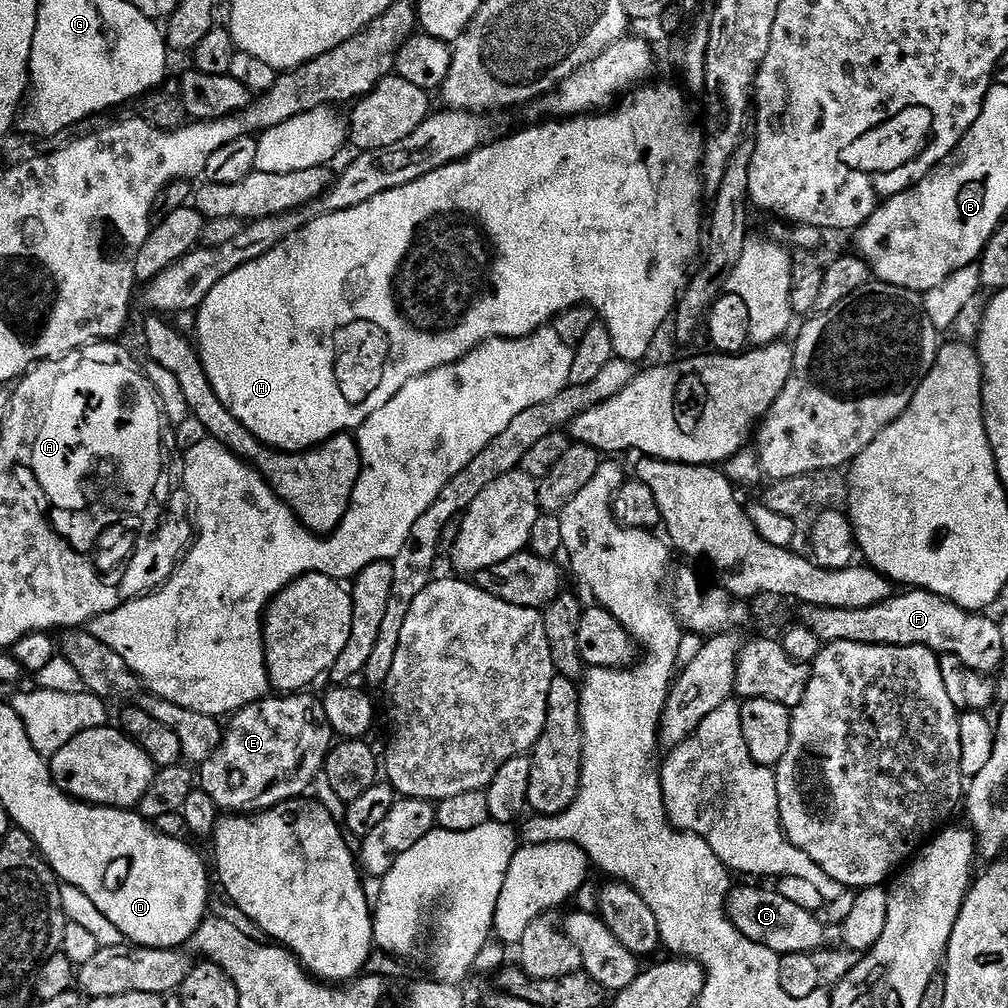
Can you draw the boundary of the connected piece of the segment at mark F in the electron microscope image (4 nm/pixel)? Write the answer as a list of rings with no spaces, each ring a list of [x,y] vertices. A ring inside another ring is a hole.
[[[904,590],[901,594],[893,594],[878,606],[866,606],[862,610],[838,610],[837,608],[803,609],[802,623],[818,634],[821,642],[833,644],[834,642],[858,642],[859,644],[881,644],[882,646],[918,646],[930,649],[940,656],[953,656],[961,660],[970,670],[993,674],[1003,666],[1006,654],[1002,650],[1002,630],[995,619],[991,620],[984,612],[971,612],[962,606],[950,603],[933,592],[923,590]]]

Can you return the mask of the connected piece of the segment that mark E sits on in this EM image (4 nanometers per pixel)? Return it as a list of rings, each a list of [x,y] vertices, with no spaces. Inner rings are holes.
[[[272,694],[263,700],[254,702],[250,706],[246,706],[242,710],[233,712],[230,719],[227,721],[224,728],[224,737],[218,746],[218,750],[214,750],[214,754],[210,754],[210,758],[206,758],[204,764],[199,765],[198,768],[198,788],[199,791],[210,794],[210,798],[214,800],[217,808],[224,814],[255,814],[258,812],[265,812],[268,808],[278,806],[287,800],[295,800],[303,797],[304,792],[315,785],[318,777],[323,773],[324,762],[328,759],[328,753],[334,747],[334,733],[330,722],[326,718],[326,710],[324,709],[323,699],[319,695],[308,696],[312,694]]]

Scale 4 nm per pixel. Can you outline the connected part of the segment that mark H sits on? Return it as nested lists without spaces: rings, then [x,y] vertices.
[[[648,82],[643,86],[633,87],[630,94],[625,95],[615,105],[614,113],[616,112],[616,116],[608,116],[612,114],[585,114],[567,118],[548,118],[540,122],[544,124],[536,124],[533,128],[524,128],[521,132],[514,133],[513,136],[504,136],[501,140],[499,138],[493,139],[485,144],[483,148],[478,149],[477,152],[469,154],[465,160],[456,160],[452,164],[442,166],[438,170],[434,170],[430,174],[426,174],[422,178],[418,178],[401,188],[386,190],[382,194],[378,194],[370,202],[362,202],[362,206],[354,206],[350,210],[342,210],[341,212],[326,212],[317,215],[316,219],[311,220],[306,227],[299,228],[297,232],[287,236],[281,244],[274,246],[274,250],[270,250],[270,254],[266,254],[262,258],[258,258],[254,262],[234,270],[234,274],[226,274],[226,278],[222,278],[222,282],[218,282],[218,286],[214,286],[214,290],[210,290],[210,294],[206,294],[206,298],[200,304],[196,313],[196,329],[194,331],[194,340],[198,345],[200,361],[206,370],[206,378],[210,378],[210,386],[214,390],[214,394],[218,394],[222,406],[226,406],[226,410],[230,410],[230,414],[234,414],[234,418],[238,418],[238,422],[242,422],[242,426],[246,426],[246,430],[250,430],[250,434],[254,434],[254,438],[261,440],[267,448],[274,448],[278,452],[306,452],[309,448],[322,445],[334,436],[360,428],[362,422],[366,422],[366,418],[370,418],[370,414],[374,414],[374,410],[382,410],[382,406],[386,406],[386,402],[390,402],[390,398],[394,398],[394,394],[398,394],[398,390],[402,390],[402,386],[406,386],[406,382],[410,382],[422,374],[430,374],[442,366],[450,366],[454,362],[458,362],[466,354],[473,352],[479,344],[484,344],[488,340],[517,340],[523,336],[529,336],[531,332],[537,332],[539,328],[543,328],[549,322],[555,320],[559,312],[564,312],[567,308],[577,306],[591,308],[602,321],[604,329],[608,331],[612,339],[612,351],[615,359],[640,362],[640,359],[651,350],[652,343],[655,342],[656,335],[660,332],[660,327],[667,320],[669,323],[676,301],[679,300],[681,291],[689,279],[690,269],[693,267],[692,259],[695,258],[696,251],[698,251],[698,256],[702,248],[702,226],[700,230],[702,181],[700,178],[700,165],[704,159],[704,141],[706,136],[702,131],[701,125],[699,128],[692,121],[692,108],[688,105],[687,100],[689,97],[679,83],[676,83],[677,85],[652,83]]]

